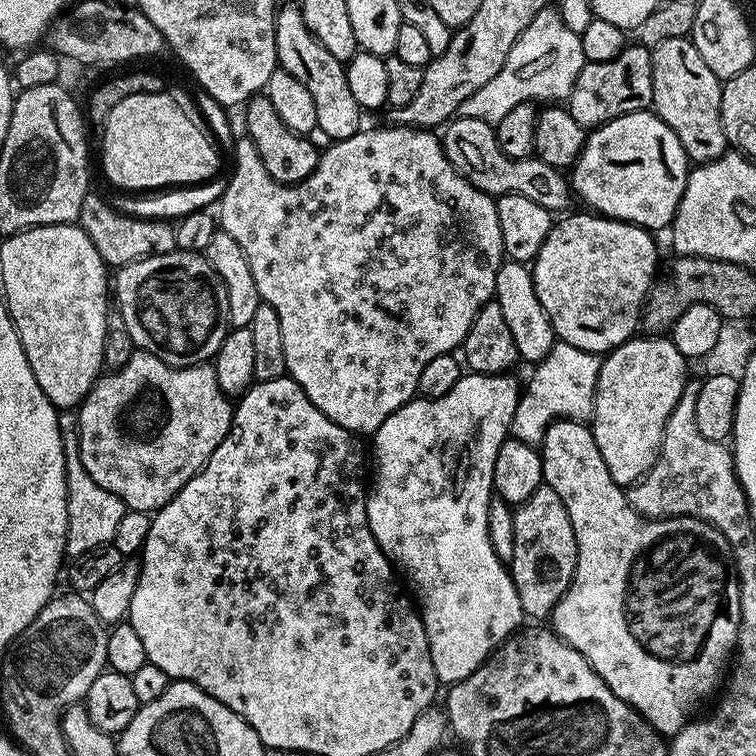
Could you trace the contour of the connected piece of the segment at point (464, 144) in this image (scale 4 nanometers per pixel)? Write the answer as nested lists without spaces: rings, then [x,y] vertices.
[[[457,115],[449,120],[442,128],[442,143],[446,158],[450,158],[453,166],[474,187],[487,192],[493,198],[506,194],[522,194],[522,198],[531,198],[538,202],[538,206],[553,214],[563,213],[563,208],[574,200],[569,181],[561,169],[552,168],[539,158],[515,160],[502,154],[496,141],[495,127],[478,118]]]

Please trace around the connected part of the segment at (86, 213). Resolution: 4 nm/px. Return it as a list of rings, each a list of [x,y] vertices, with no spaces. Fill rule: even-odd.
[[[96,190],[89,191],[88,196],[82,198],[79,226],[88,235],[90,242],[94,242],[94,250],[98,250],[105,264],[119,270],[124,265],[133,264],[147,256],[177,251],[176,230],[167,219],[149,220],[147,216],[134,216],[124,212],[111,208]]]

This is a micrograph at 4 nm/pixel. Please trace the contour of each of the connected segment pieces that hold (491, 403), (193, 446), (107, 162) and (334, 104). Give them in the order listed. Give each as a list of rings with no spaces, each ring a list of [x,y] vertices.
[[[464,374],[445,396],[413,398],[408,404],[394,410],[394,414],[390,414],[390,418],[386,418],[386,422],[382,422],[382,426],[378,426],[371,437],[372,448],[376,451],[376,481],[373,484],[371,481],[366,492],[368,525],[378,546],[402,573],[406,584],[408,579],[407,587],[418,605],[426,630],[426,642],[430,642],[430,662],[434,662],[434,674],[437,681],[444,686],[451,686],[470,678],[470,674],[474,674],[474,670],[478,670],[478,666],[482,666],[482,662],[486,662],[489,656],[526,620],[522,602],[518,598],[518,590],[512,581],[511,571],[506,567],[505,561],[500,560],[498,554],[494,554],[494,546],[490,542],[488,533],[488,504],[494,495],[492,486],[494,462],[498,458],[498,450],[504,441],[509,439],[514,410],[520,401],[521,391],[521,385],[519,383],[516,385],[512,374]]]
[[[133,351],[126,366],[103,373],[78,406],[80,457],[86,474],[110,490],[133,512],[155,514],[200,473],[205,462],[218,450],[232,425],[233,401],[218,386],[218,374],[211,363],[175,368],[154,354]]]
[[[165,90],[154,94],[130,94],[130,98],[122,98],[122,102],[110,110],[102,132],[104,145],[100,148],[100,164],[104,167],[105,178],[116,188],[143,193],[145,190],[168,190],[173,186],[199,186],[219,173],[216,172],[220,168],[217,141],[204,123],[195,99],[184,92]]]
[[[295,3],[279,9],[276,14],[276,63],[286,74],[294,74],[306,90],[310,90],[310,98],[314,98],[314,111],[318,113],[317,129],[325,132],[332,142],[350,138],[361,131],[360,116],[362,110],[358,102],[354,102],[354,94],[350,94],[350,82],[346,82],[345,65],[310,30],[306,30],[304,19]]]

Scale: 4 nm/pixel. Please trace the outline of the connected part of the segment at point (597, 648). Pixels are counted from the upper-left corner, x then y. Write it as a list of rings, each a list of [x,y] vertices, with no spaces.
[[[556,420],[546,430],[542,445],[544,462],[544,484],[554,490],[562,498],[566,506],[566,514],[570,514],[570,526],[574,526],[576,539],[576,569],[574,578],[568,587],[568,593],[554,606],[550,617],[550,627],[557,636],[561,636],[568,645],[636,712],[643,716],[646,723],[665,738],[678,734],[688,723],[699,700],[704,700],[716,687],[722,684],[722,677],[729,667],[736,650],[736,636],[740,633],[740,579],[736,577],[736,566],[732,558],[732,547],[724,535],[710,522],[699,520],[693,516],[665,516],[663,518],[645,518],[632,509],[625,489],[610,478],[610,470],[606,470],[606,462],[602,462],[602,454],[598,454],[598,442],[594,442],[594,434],[587,423],[578,420]]]

